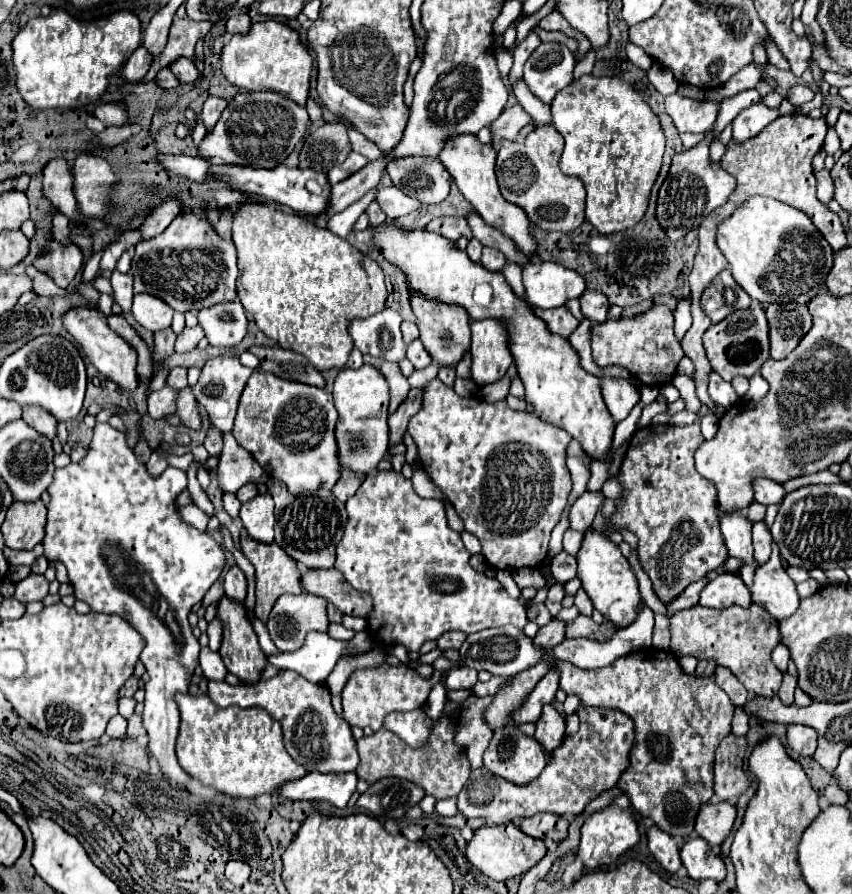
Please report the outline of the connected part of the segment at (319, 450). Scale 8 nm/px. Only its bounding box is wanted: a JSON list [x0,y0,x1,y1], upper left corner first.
[232,369,340,491]

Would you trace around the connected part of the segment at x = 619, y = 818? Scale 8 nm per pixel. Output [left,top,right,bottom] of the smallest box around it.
[578,805,640,869]

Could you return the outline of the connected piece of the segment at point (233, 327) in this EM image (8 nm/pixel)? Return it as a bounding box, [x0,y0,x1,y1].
[198,301,246,347]

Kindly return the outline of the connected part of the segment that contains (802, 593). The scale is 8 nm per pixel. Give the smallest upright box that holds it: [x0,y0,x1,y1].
[797,578,819,598]

